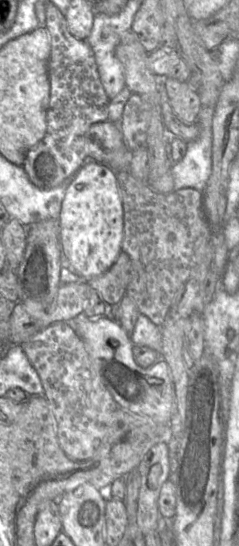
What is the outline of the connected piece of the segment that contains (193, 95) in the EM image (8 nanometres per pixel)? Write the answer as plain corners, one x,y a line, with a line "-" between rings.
171,77
163,79
163,86
168,102
178,119
185,123
195,123
200,110
200,97
187,82

